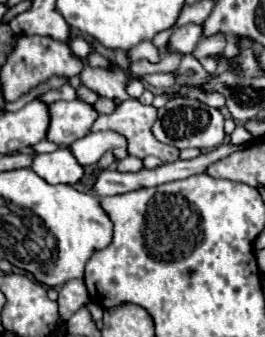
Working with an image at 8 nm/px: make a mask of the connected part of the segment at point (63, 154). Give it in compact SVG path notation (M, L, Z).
M58 148L52 154L38 154L32 170L50 184L76 184L84 180L84 170L68 148Z

